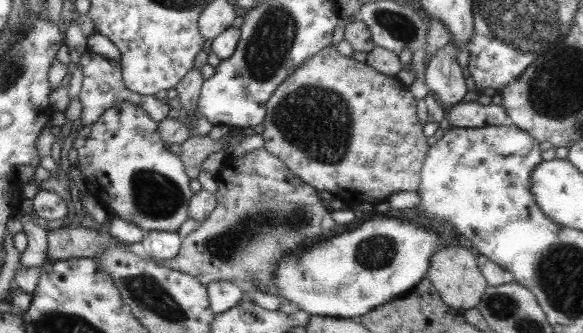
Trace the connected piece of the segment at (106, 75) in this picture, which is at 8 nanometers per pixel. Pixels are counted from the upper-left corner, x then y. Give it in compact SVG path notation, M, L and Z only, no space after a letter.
M85 50L81 55L78 64L81 65L82 82L78 95L78 100L81 104L81 111L77 126L92 125L97 122L99 116L101 116L107 108L112 108L121 102L135 104L138 108L141 108L154 123L161 122L167 117L170 107L161 104L155 96L142 96L125 88L122 80L120 64L113 61L113 59L93 54L88 50Z

